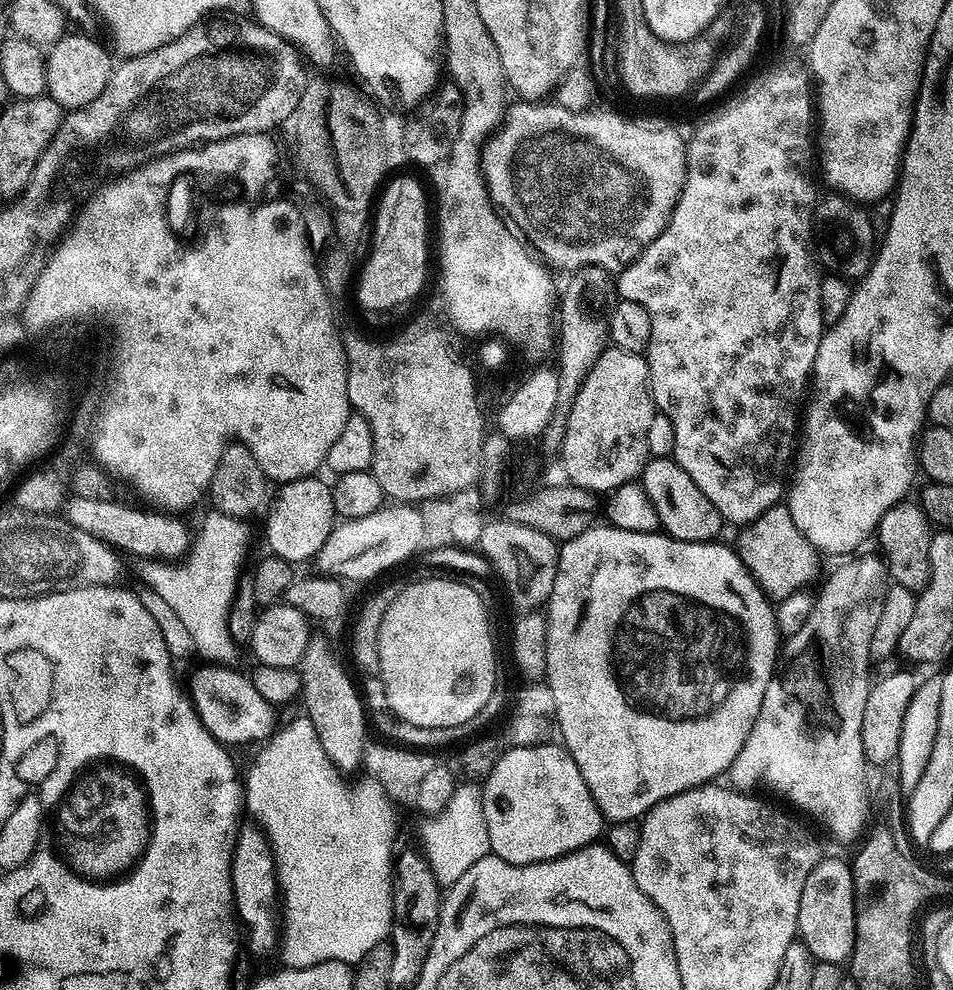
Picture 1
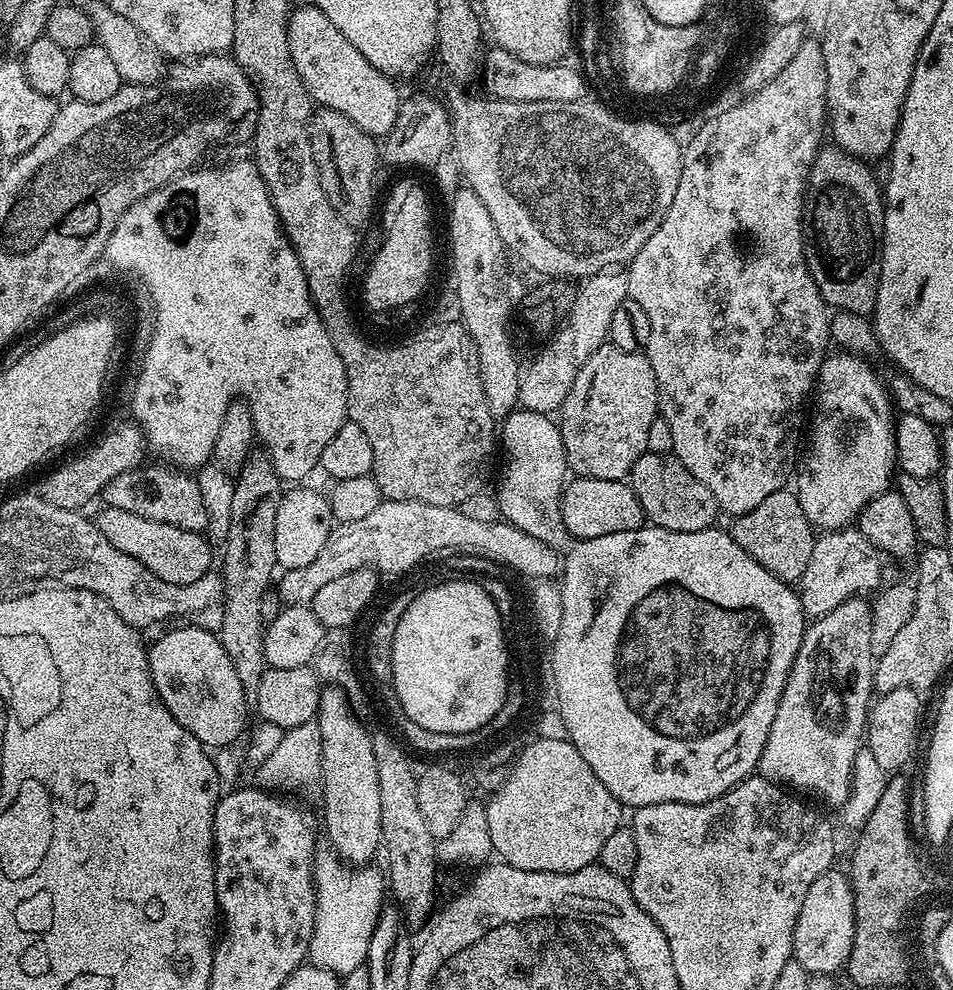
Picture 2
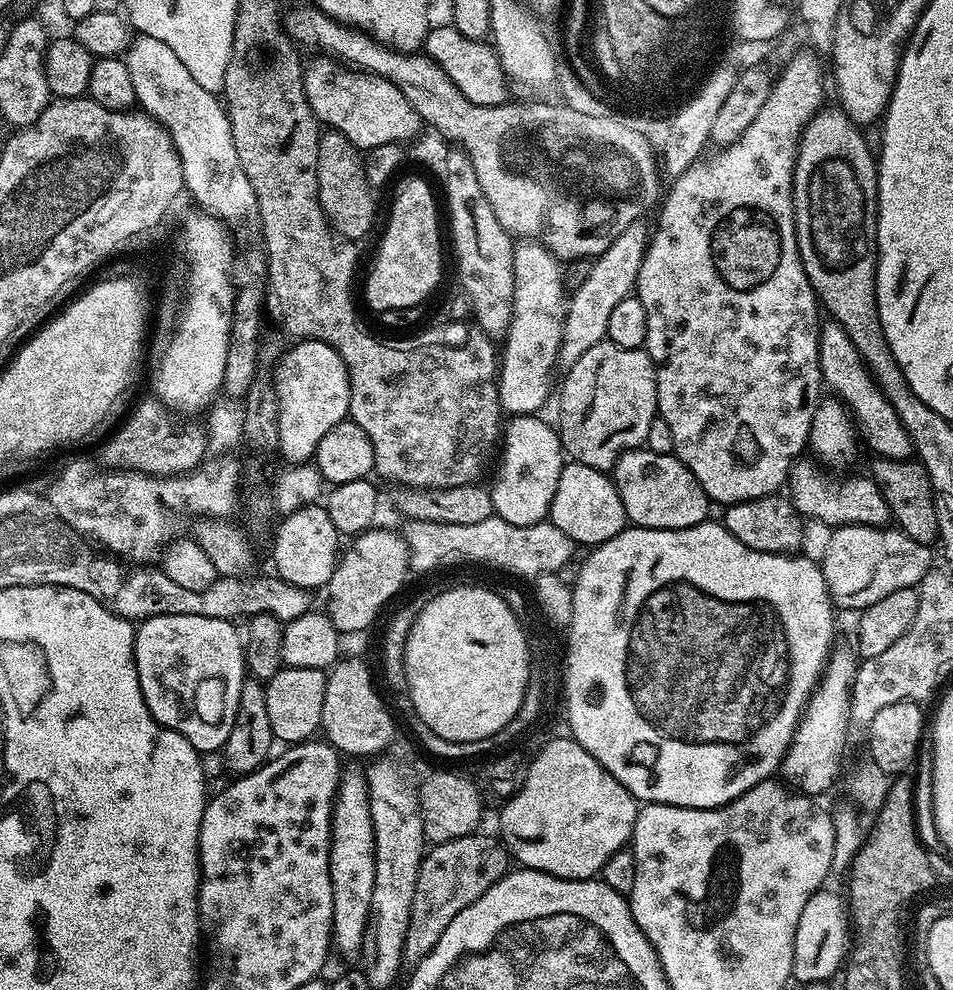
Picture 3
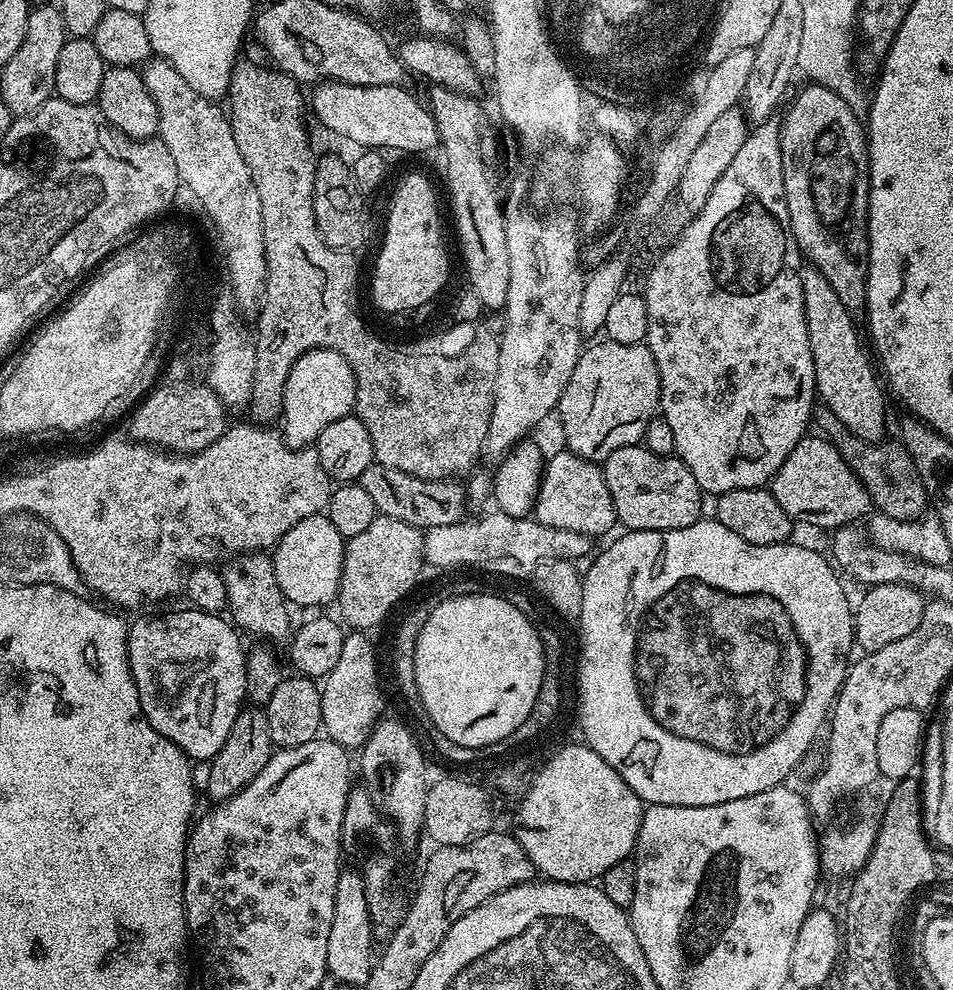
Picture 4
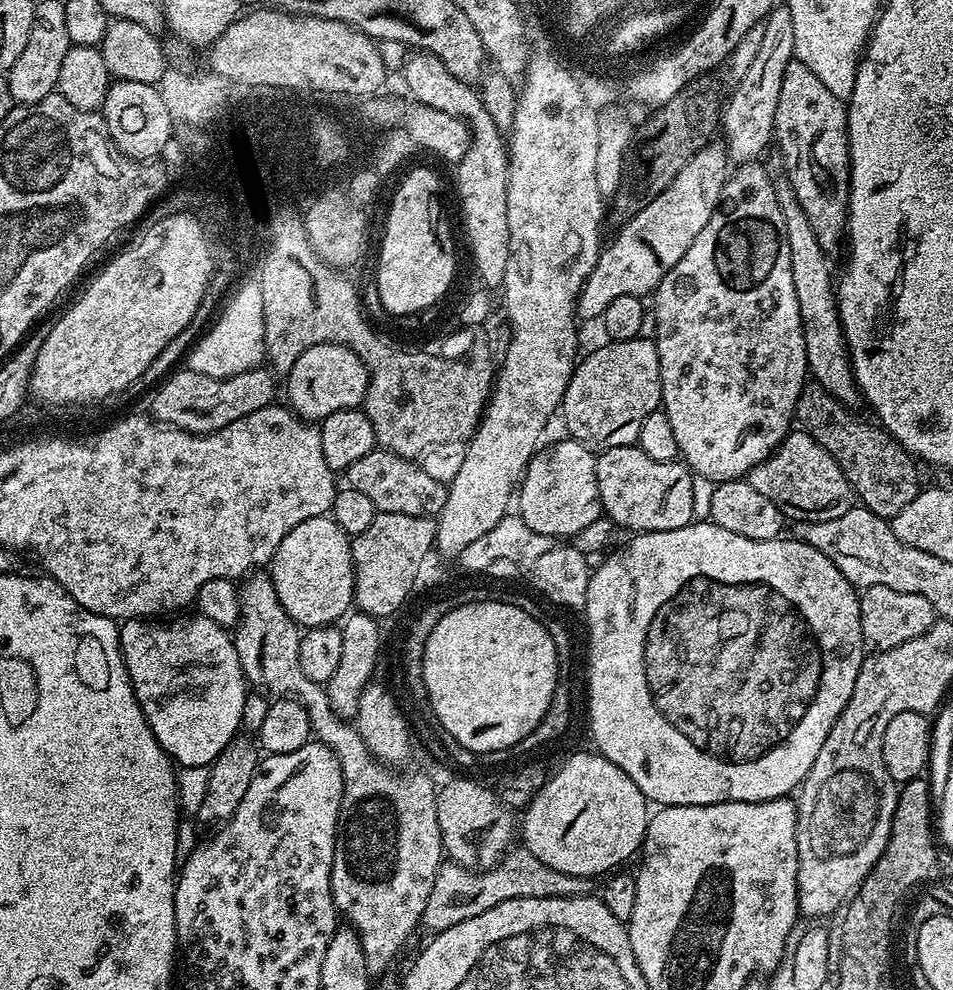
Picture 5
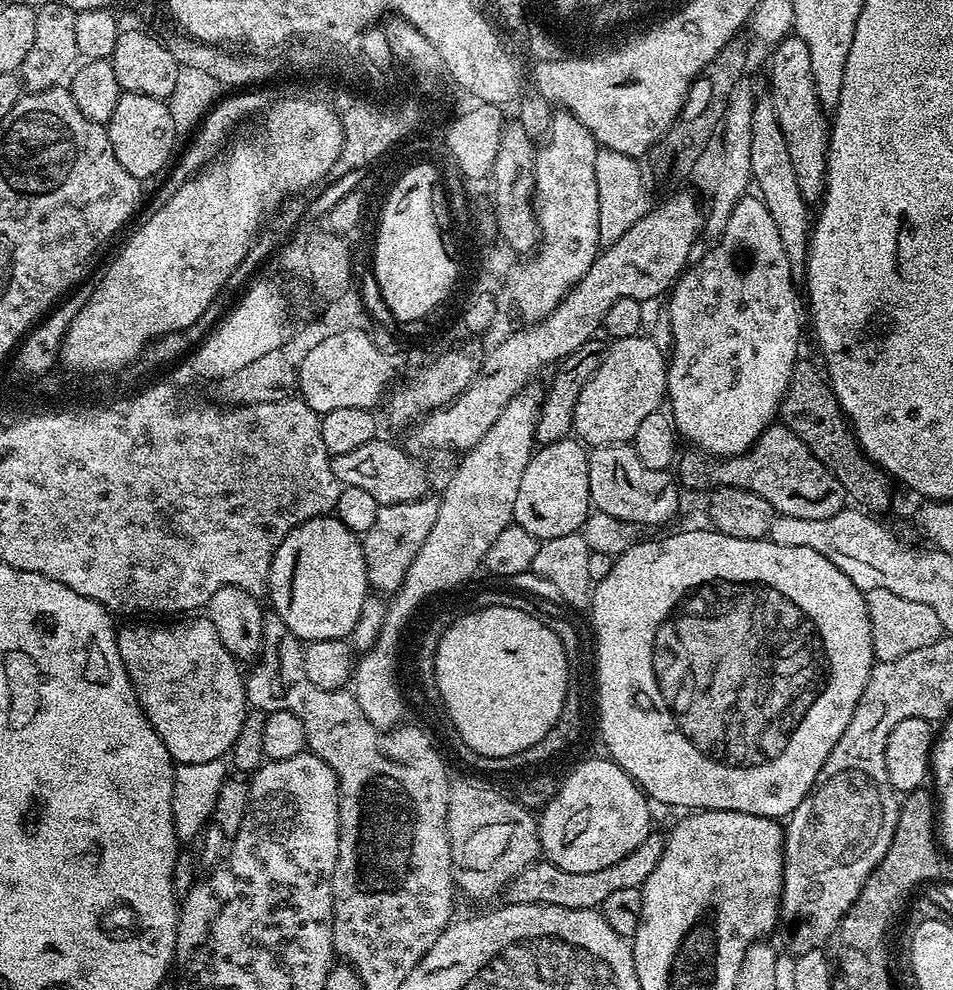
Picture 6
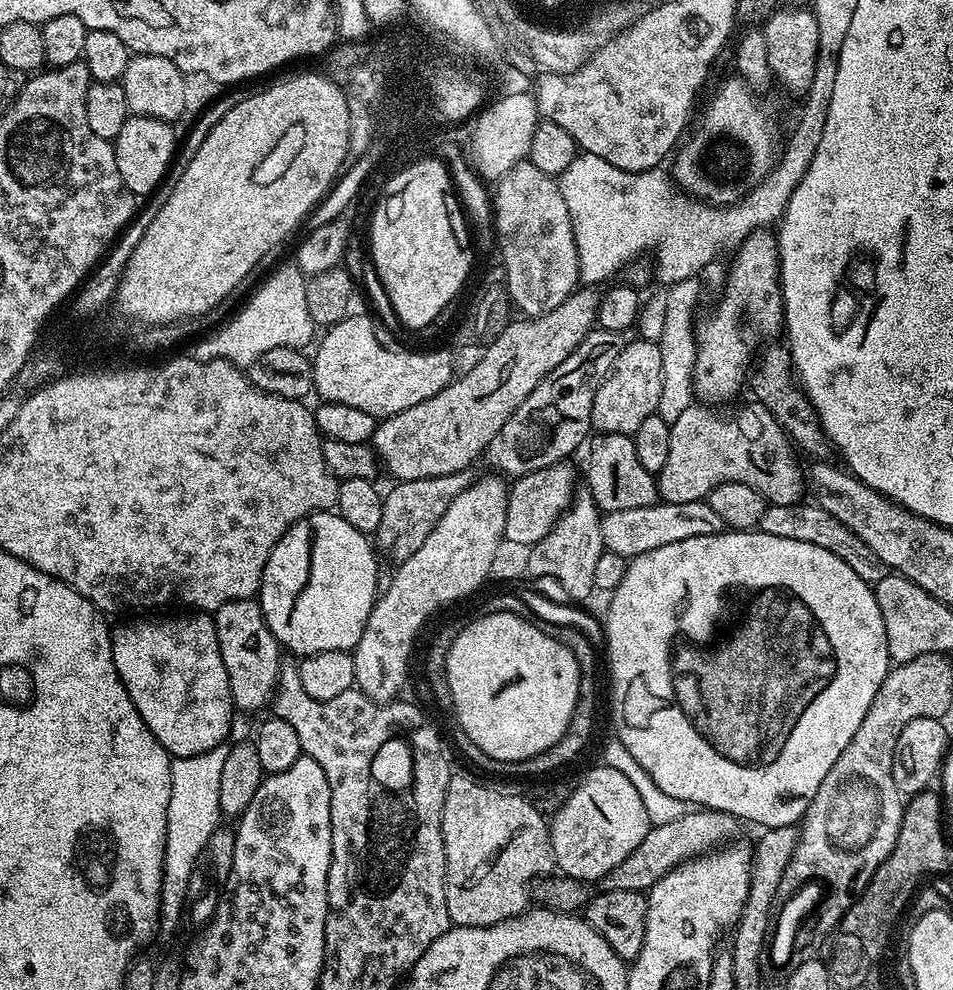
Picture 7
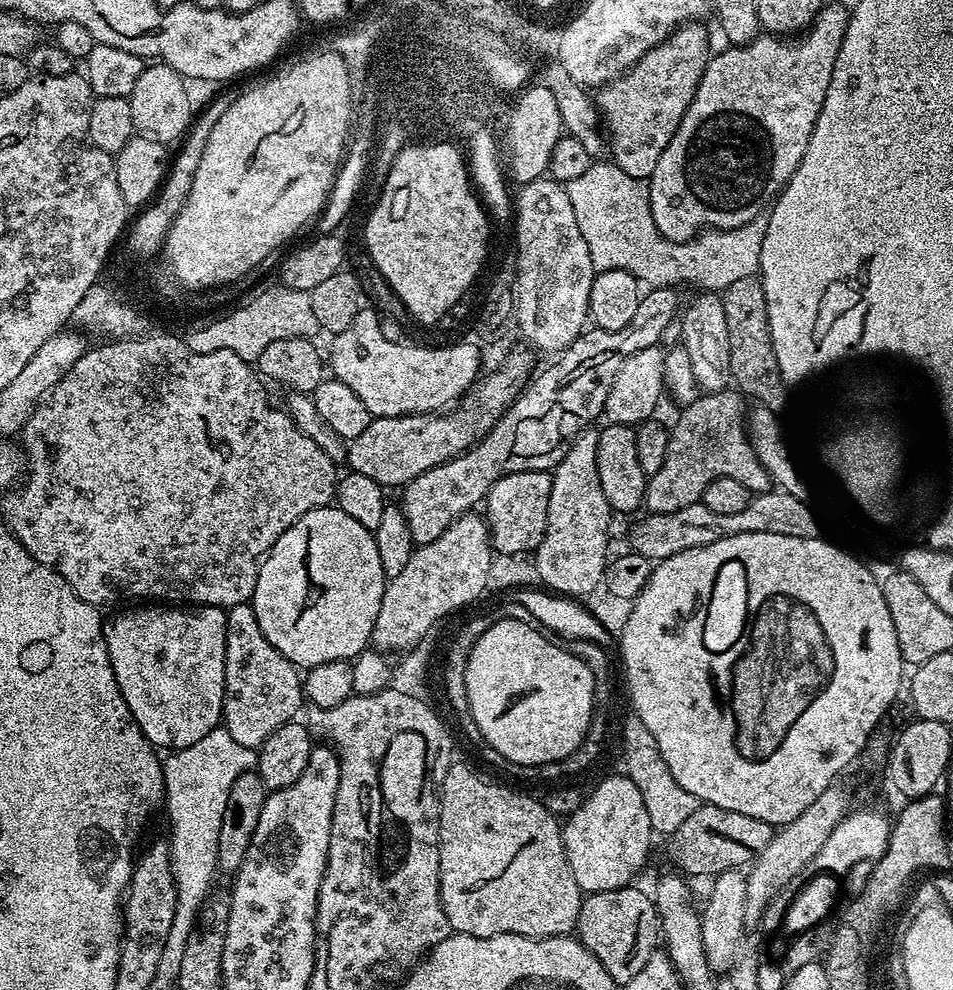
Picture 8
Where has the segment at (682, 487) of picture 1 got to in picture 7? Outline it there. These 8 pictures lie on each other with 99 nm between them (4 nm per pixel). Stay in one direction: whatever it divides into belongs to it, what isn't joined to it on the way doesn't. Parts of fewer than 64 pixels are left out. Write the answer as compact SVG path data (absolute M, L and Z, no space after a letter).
M601 432L591 437L588 448L588 484L596 507L601 513L614 510L638 510L638 506L650 506L658 500L658 480L638 462L631 436Z

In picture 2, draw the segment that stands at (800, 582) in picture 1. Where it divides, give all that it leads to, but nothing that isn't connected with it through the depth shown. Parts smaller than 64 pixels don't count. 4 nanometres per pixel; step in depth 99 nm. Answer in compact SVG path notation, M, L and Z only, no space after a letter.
M781 490L770 494L770 498L754 506L754 510L735 517L731 523L730 534L734 542L738 542L738 546L742 546L742 550L746 550L746 554L750 554L758 566L766 566L770 574L789 582L798 582L802 574L806 574L817 533L806 514L802 514L795 491Z

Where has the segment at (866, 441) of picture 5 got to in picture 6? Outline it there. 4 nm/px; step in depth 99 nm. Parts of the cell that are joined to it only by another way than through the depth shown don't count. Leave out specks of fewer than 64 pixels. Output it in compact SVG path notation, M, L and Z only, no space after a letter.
M804 363L796 365L788 393L780 404L779 419L793 434L802 438L802 442L806 442L808 449L835 474L838 482L842 482L845 493L851 499L853 496L857 500L853 500L857 505L881 514L880 512L886 511L892 504L893 481L889 473L864 455L860 441L857 440L848 417L836 401L832 385L826 379L825 373L819 367L816 369L814 365Z

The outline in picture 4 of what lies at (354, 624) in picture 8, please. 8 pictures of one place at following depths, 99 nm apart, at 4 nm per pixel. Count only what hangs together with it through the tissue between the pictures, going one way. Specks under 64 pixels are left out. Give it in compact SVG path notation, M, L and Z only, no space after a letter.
M324 514L302 518L298 526L286 530L271 553L271 558L278 586L289 605L301 604L304 608L316 608L331 600L333 603L339 597L345 543L346 537L334 530L334 522L330 522Z

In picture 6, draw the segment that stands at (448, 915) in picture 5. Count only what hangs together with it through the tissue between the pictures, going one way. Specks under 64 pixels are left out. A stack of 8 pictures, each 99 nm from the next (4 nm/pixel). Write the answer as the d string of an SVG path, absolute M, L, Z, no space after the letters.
M652 830L649 831L645 840L638 842L638 846L630 850L630 854L626 854L626 858L618 858L618 862L610 866L602 866L602 870L571 872L562 870L549 860L537 858L521 869L513 880L508 881L507 899L513 904L545 904L546 906L562 906L570 910L599 909L600 904L606 902L606 897L615 894L618 890L643 889L646 878L650 878L654 866L658 864L658 858L662 858L663 849L664 836Z

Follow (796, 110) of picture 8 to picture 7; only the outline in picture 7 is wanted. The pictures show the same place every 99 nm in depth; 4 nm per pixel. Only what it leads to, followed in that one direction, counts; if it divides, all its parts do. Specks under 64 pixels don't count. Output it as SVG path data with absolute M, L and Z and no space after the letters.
M741 78L728 80L708 100L704 113L695 121L690 135L675 149L676 161L670 167L670 176L685 193L697 200L717 206L735 206L749 196L762 181L769 176L778 163L778 153L782 148L782 132L776 120L764 109L760 96L750 90L747 81Z

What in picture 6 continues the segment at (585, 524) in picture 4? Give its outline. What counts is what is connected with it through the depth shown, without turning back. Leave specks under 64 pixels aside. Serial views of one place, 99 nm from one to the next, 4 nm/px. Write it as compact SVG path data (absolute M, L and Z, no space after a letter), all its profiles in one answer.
M576 438L537 447L526 466L526 474L522 474L522 486L518 486L518 499L514 501L512 515L515 527L526 530L540 542L580 532L593 507L588 454L589 449Z

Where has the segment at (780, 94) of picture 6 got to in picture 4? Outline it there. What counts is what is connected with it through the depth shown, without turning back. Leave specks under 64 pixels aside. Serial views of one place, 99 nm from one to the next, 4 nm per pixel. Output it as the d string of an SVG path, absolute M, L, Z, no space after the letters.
M805 83L805 88L792 100L792 105L784 112L784 120L779 121L780 126L780 153L782 154L782 174L784 175L784 197L786 198L786 210L790 214L788 228L794 234L796 246L800 249L803 259L810 262L811 267L819 270L834 288L834 294L838 294L838 302L849 310L865 307L864 299L868 289L868 141L866 128L858 117L857 109L851 108L834 90L826 90L826 86Z

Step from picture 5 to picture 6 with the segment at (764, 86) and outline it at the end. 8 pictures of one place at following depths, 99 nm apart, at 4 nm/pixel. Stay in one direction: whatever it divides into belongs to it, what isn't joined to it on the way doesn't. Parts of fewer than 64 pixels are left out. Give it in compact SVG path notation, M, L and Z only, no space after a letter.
M748 80L736 84L728 100L727 110L722 121L722 133L720 139L724 144L722 162L720 164L720 177L714 186L714 196L710 204L710 210L706 212L705 225L701 231L701 241L713 244L725 233L726 223L730 220L730 214L741 197L747 193L748 184L752 182L751 146L752 146L752 114L756 104L756 91L754 92Z

